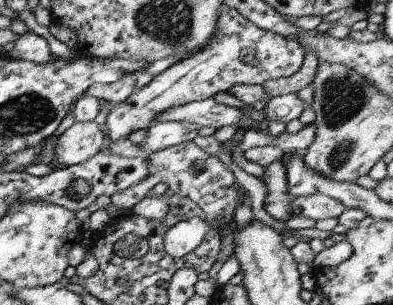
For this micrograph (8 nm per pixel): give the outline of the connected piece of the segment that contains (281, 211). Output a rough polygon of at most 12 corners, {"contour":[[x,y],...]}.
{"contour":[[274,160],[258,176],[265,185],[263,210],[277,222],[290,218],[288,170]]}

